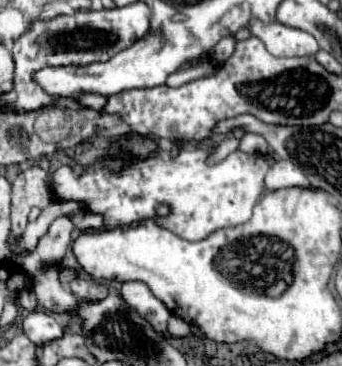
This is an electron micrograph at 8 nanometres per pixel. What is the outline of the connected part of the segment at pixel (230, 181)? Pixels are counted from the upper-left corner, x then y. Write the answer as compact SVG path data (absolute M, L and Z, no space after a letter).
M162 148L158 156L134 162L126 170L122 170L122 162L96 162L78 178L68 166L62 166L54 172L52 190L58 200L84 200L88 210L104 216L108 228L156 218L156 208L166 204L170 208L168 230L186 240L202 240L218 228L238 226L252 216L254 204L264 194L264 174L270 168L260 154L236 150L214 166L206 164L206 154L202 148L182 148L176 158L170 158Z

